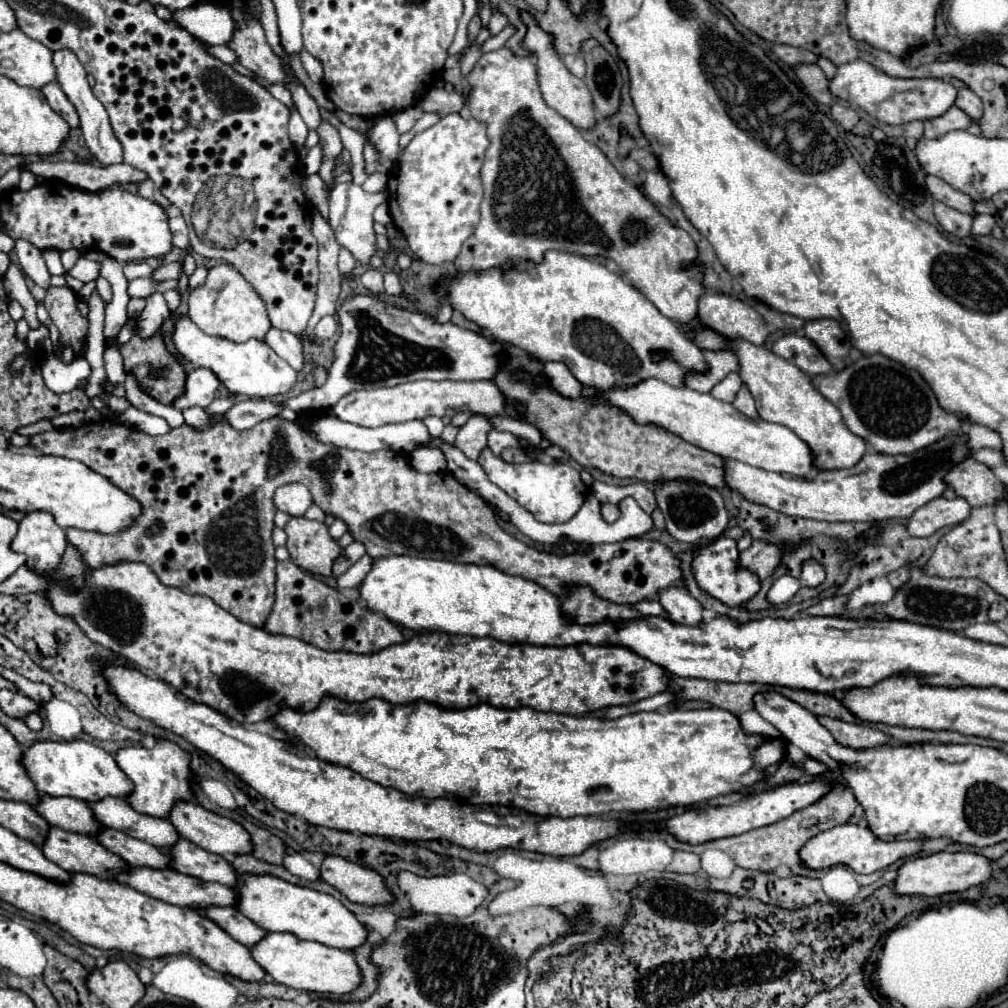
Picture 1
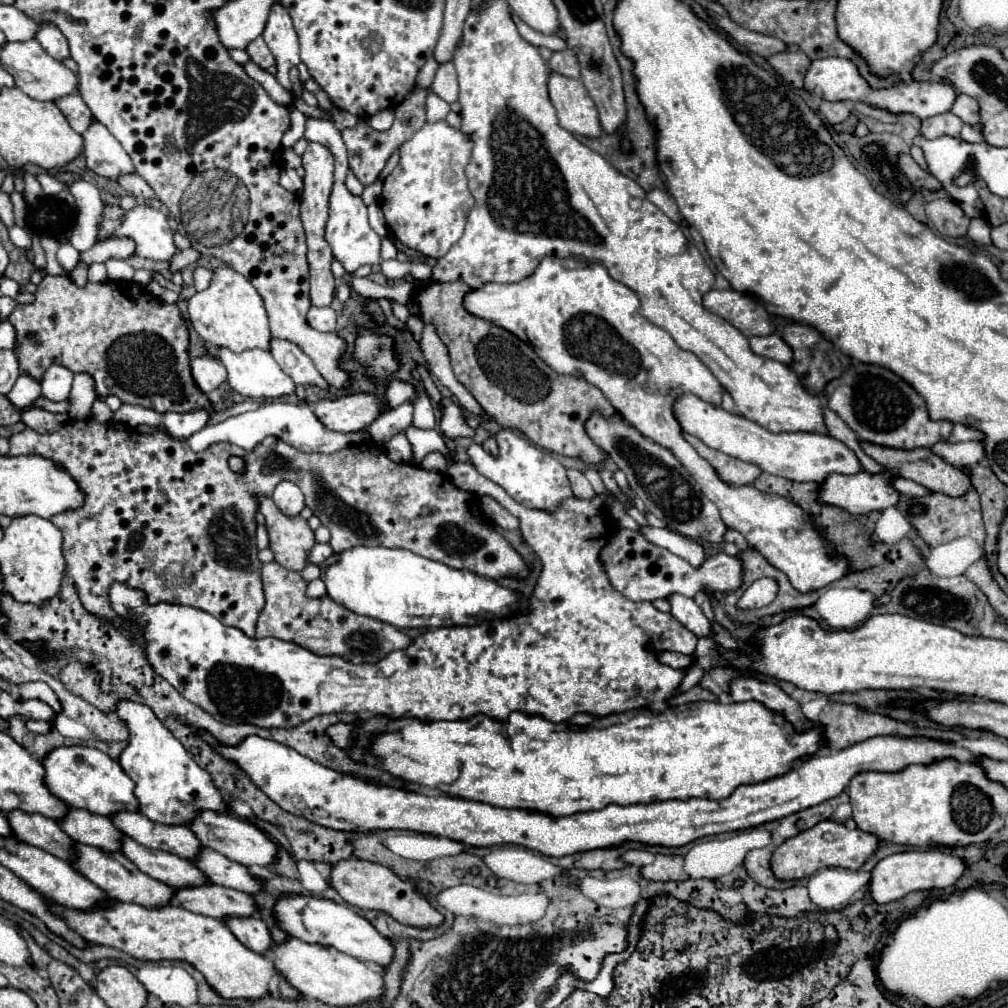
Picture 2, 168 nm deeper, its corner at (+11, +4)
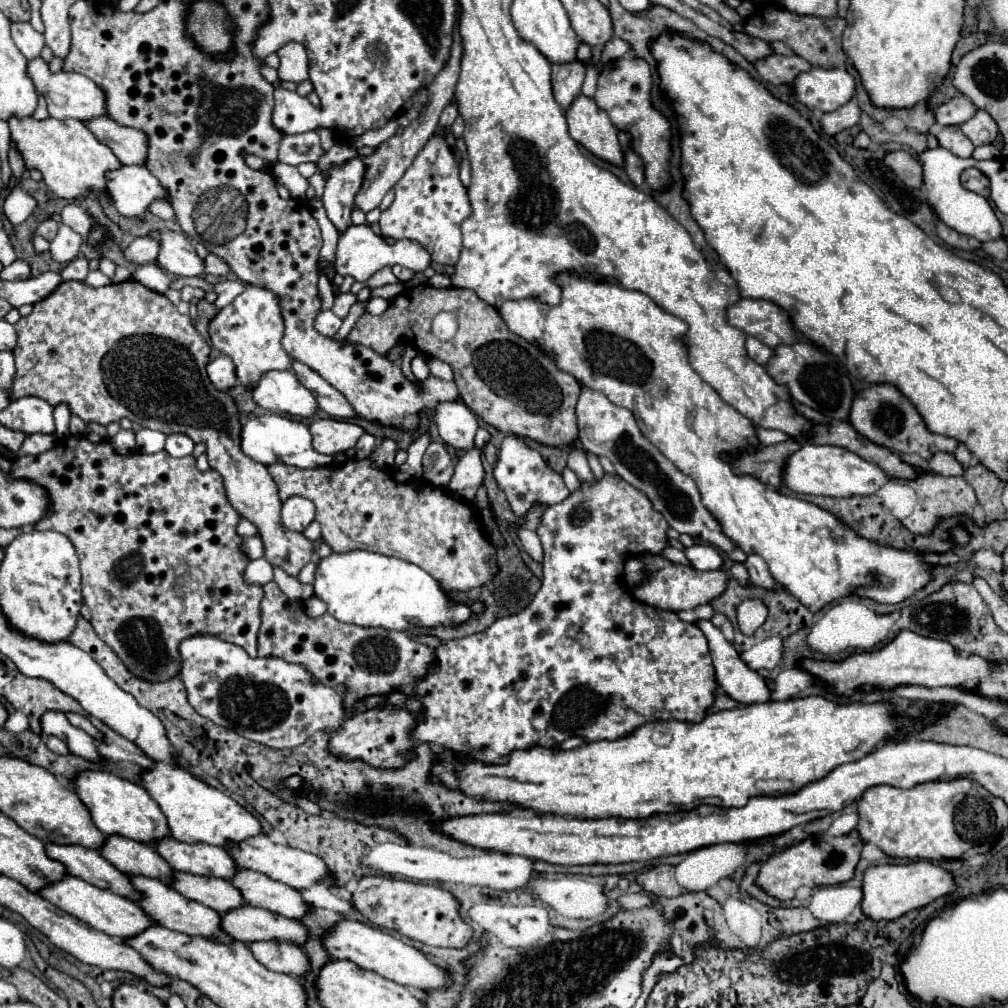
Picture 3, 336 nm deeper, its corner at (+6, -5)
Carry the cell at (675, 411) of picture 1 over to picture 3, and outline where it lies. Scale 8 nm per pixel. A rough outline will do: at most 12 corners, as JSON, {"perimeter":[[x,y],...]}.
{"perimeter":[[803,444],[785,486],[815,496],[871,496],[877,464],[837,446]]}

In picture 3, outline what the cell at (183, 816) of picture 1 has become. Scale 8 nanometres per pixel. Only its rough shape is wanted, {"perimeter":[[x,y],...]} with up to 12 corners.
{"perimeter":[[265,834],[229,846],[233,860],[295,890],[325,876],[309,852],[273,844]]}

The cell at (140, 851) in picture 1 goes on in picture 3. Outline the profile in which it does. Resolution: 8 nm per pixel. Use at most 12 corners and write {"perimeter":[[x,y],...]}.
{"perimeter":[[175,872],[173,888],[189,900],[231,912],[245,904],[229,880]]}

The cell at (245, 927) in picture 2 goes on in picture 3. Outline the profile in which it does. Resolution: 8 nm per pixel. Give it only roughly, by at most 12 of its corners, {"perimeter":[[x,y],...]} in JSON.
{"perimeter":[[253,942],[253,956],[273,972],[305,976],[309,956],[283,942]]}

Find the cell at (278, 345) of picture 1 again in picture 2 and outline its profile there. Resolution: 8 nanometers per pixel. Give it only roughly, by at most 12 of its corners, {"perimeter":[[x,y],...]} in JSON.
{"perimeter":[[270,341],[270,353],[300,385],[328,383],[292,341]]}

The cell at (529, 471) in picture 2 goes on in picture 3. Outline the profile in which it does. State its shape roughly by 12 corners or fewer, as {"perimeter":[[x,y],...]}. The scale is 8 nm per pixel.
{"perimeter":[[507,436],[495,480],[515,516],[569,496],[561,474]]}

